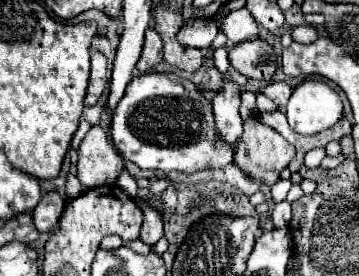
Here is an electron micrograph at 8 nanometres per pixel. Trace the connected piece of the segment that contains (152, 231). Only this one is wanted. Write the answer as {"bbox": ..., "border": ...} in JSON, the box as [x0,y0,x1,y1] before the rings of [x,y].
{"bbox":[140,204,164,246],"border":[[[140,204],[140,208],[142,208],[142,212],[144,212],[144,224],[142,224],[142,230],[140,230],[140,238],[142,238],[146,244],[154,246],[154,244],[162,238],[164,220],[162,220],[162,216],[160,216],[156,210],[146,208],[144,204]]]}

